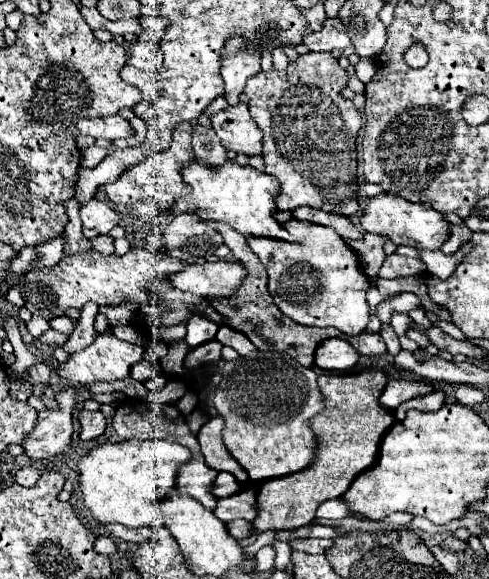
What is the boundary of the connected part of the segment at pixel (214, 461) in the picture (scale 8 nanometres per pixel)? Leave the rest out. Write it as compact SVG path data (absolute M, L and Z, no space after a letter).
M212 417L198 433L198 441L200 441L200 449L204 455L204 461L210 469L216 471L228 471L232 473L238 483L246 483L248 475L246 471L242 471L240 463L228 453L226 445L222 443L222 427L224 427L224 419L222 417Z

